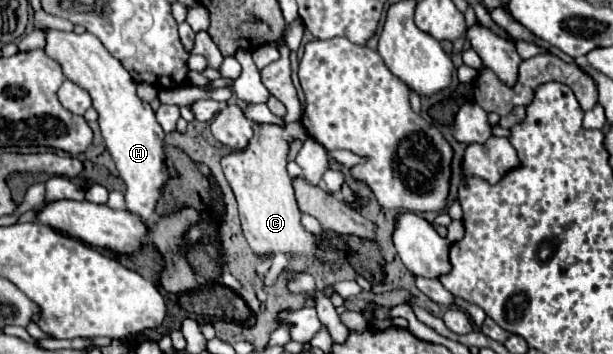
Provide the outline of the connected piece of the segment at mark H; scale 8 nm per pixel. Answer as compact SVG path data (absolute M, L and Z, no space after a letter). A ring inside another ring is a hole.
M46 31L46 53L56 59L64 75L84 87L98 111L98 123L102 129L102 137L106 147L116 163L120 177L126 183L126 209L140 215L142 219L150 219L156 203L164 197L164 187L172 177L166 171L166 155L164 155L164 131L158 125L154 111L148 103L140 101L136 95L136 83L130 73L122 67L118 59L114 59L100 39L92 33L64 33L64 31Z

